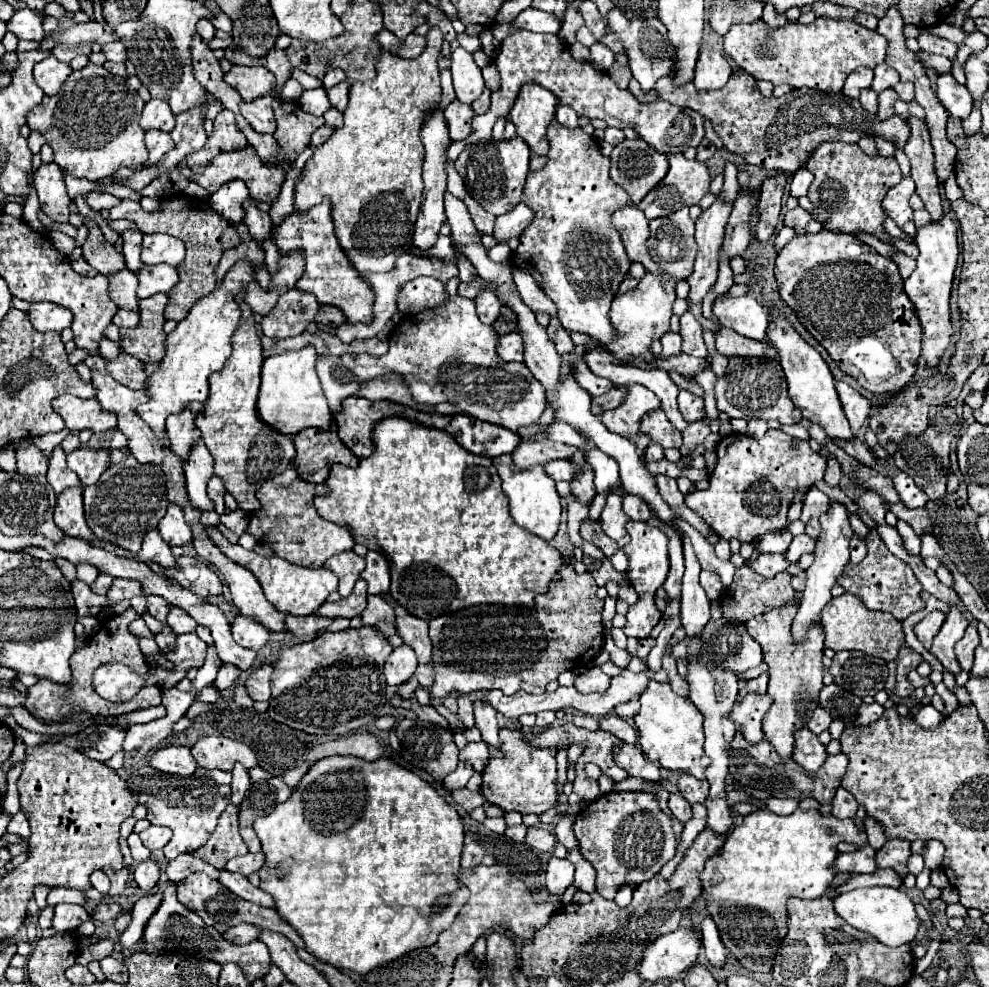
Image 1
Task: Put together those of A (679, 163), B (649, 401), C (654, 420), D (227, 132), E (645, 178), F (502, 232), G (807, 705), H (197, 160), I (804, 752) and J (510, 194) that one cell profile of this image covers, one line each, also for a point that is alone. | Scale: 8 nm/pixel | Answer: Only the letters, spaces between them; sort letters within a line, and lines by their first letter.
A
B
C
D H
E
F
G
I
J

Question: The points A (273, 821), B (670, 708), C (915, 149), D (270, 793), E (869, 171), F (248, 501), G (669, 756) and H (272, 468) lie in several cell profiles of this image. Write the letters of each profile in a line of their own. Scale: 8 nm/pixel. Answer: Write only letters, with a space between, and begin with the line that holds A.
A
B G
C
D
E
F H

